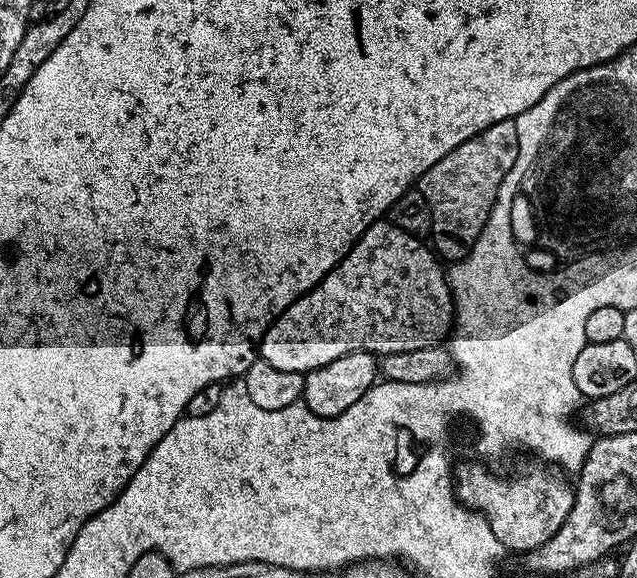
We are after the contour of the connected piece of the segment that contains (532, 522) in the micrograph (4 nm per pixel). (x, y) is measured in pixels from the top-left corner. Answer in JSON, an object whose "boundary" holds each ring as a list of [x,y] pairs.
{"boundary":[[[536,463],[533,469],[503,481],[488,473],[484,465],[464,465],[455,470],[454,488],[456,498],[466,508],[484,514],[490,523],[490,531],[494,531],[494,539],[498,539],[505,550],[512,552],[513,549],[517,555],[523,555],[532,549],[540,549],[556,534],[558,527],[566,523],[566,515],[570,515],[574,491],[569,482],[567,485],[559,475],[559,472]]]}

